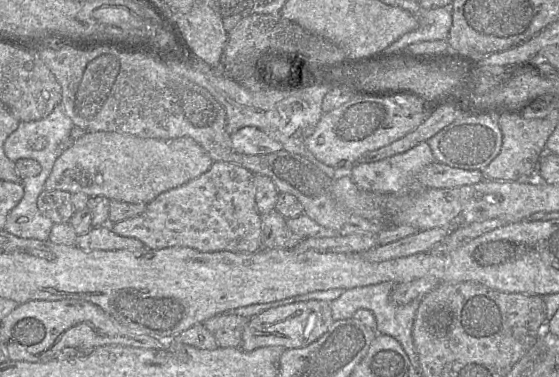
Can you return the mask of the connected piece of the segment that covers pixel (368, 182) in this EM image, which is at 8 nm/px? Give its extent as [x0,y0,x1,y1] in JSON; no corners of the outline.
[350,141,434,195]

